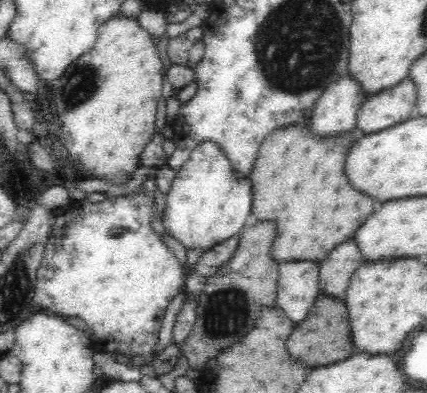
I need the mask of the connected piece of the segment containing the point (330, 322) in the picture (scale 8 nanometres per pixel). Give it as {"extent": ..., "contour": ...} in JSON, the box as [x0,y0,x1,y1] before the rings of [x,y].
{"extent":[286,295,354,370],"contour":[[[319,295],[313,303],[307,318],[292,331],[286,340],[288,359],[305,370],[323,369],[329,365],[347,360],[354,350],[348,334],[348,320],[342,300]]]}

